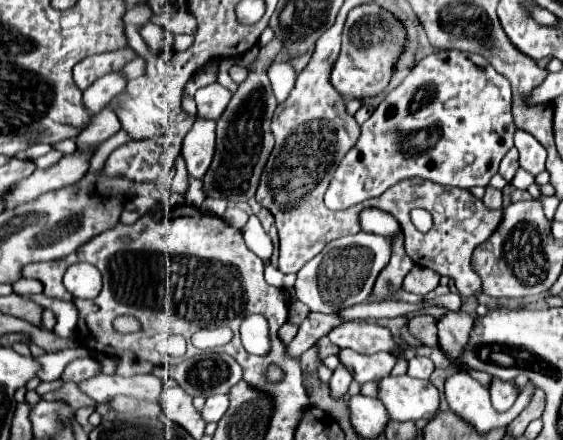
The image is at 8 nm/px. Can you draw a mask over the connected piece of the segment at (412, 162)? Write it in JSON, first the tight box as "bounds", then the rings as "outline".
{"bounds":[325,51,515,211],"outline":[[[435,51],[429,57],[421,59],[413,67],[413,71],[407,75],[407,79],[399,87],[395,87],[385,97],[385,101],[373,111],[373,115],[361,125],[361,137],[359,137],[359,141],[355,143],[353,149],[349,149],[349,153],[345,153],[345,157],[341,159],[341,165],[337,165],[337,169],[333,173],[333,179],[331,179],[329,189],[325,193],[325,205],[329,209],[333,209],[333,211],[347,209],[347,207],[351,207],[355,203],[361,203],[365,199],[379,197],[385,189],[389,189],[397,181],[403,181],[403,179],[409,179],[409,177],[421,177],[421,179],[427,179],[427,181],[433,181],[433,183],[439,183],[439,185],[463,187],[463,189],[471,189],[475,185],[487,187],[489,185],[489,179],[497,173],[501,159],[513,147],[513,133],[515,133],[515,125],[513,125],[513,115],[511,115],[511,85],[509,85],[509,81],[505,77],[501,77],[501,73],[497,73],[489,65],[489,61],[485,61],[477,53],[467,53],[467,51]]]}

